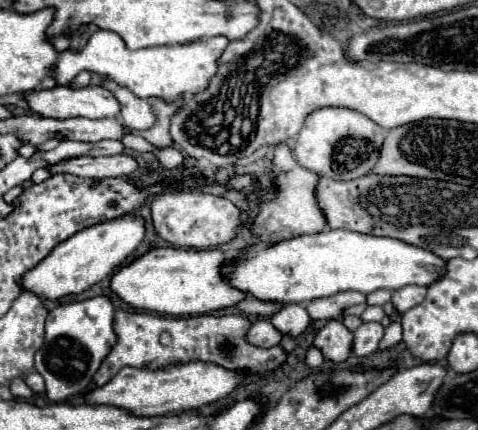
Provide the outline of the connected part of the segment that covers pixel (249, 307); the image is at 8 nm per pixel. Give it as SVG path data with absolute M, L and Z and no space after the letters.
M249 295L249 297L245 297L241 303L237 303L235 309L241 311L241 313L245 313L245 315L257 313L257 315L269 317L269 315L273 315L273 313L279 309L279 305L277 305L277 303L265 303L265 301L259 301L259 299L255 299L255 297Z

